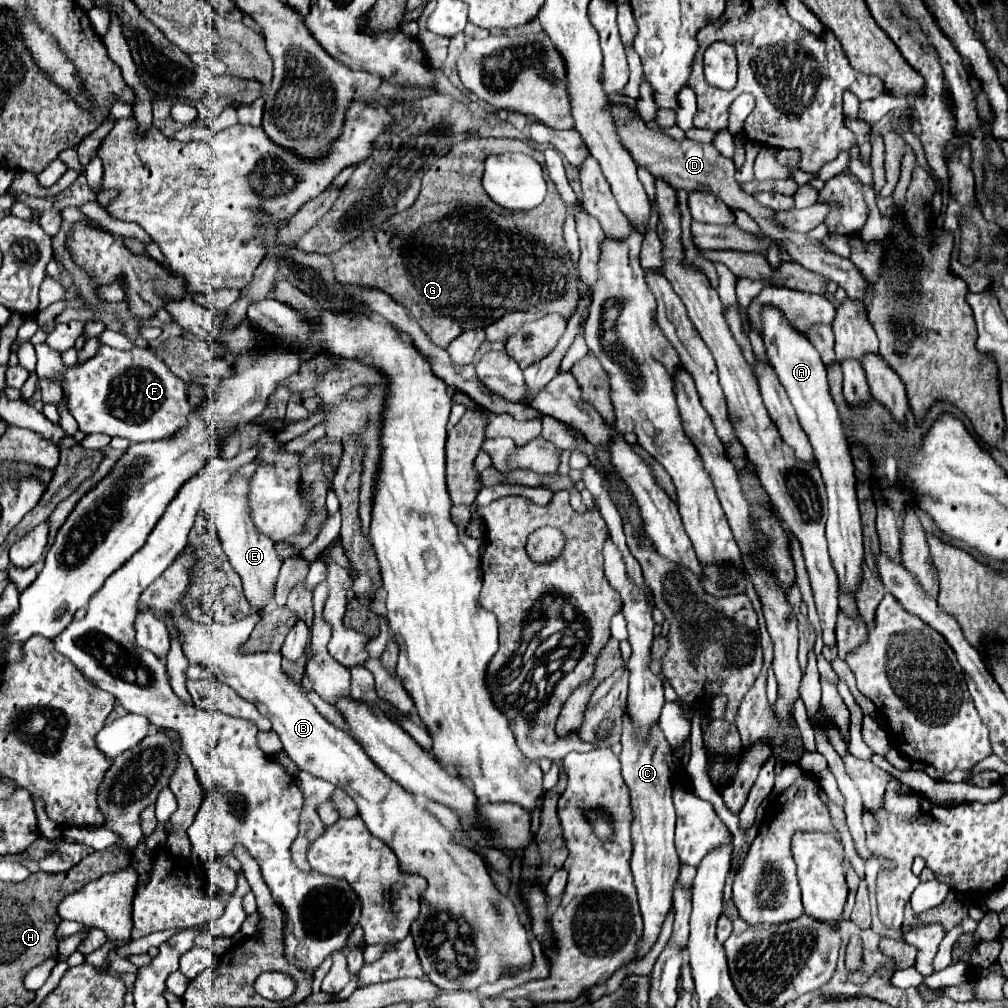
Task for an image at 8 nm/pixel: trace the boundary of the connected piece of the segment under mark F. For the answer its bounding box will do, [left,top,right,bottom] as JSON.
[37,344,189,442]

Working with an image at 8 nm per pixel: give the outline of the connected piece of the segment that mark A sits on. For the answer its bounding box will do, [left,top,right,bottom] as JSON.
[761,306,863,596]

